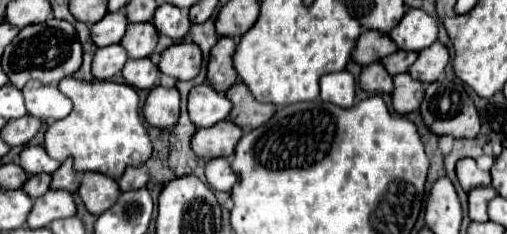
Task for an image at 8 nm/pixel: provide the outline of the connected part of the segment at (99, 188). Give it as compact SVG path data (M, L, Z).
M86 172L82 176L82 184L78 190L80 198L84 200L86 208L100 216L102 212L106 212L108 208L114 206L116 198L120 196L120 186L114 178L100 174L100 172Z

